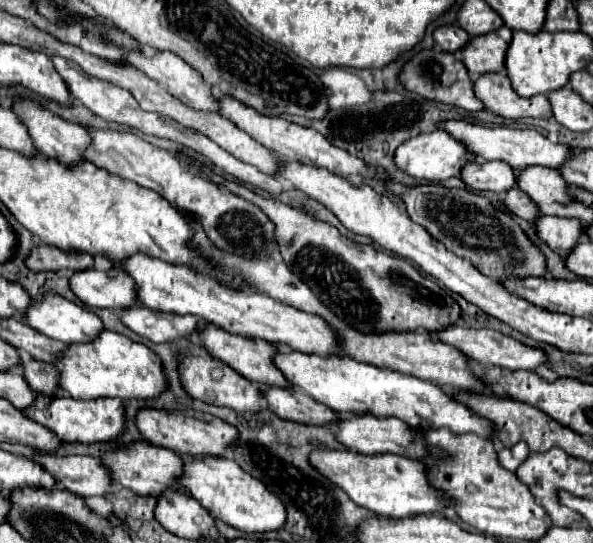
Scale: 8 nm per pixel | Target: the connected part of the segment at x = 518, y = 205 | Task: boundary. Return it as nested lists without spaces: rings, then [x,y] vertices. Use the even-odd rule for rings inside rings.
[[[520,188],[508,190],[502,198],[504,198],[506,208],[512,214],[516,214],[516,216],[528,220],[528,222],[536,222],[536,218],[542,216],[540,210],[538,210],[538,206],[536,206],[536,202],[532,202],[532,198],[528,198],[528,194],[524,194]]]

